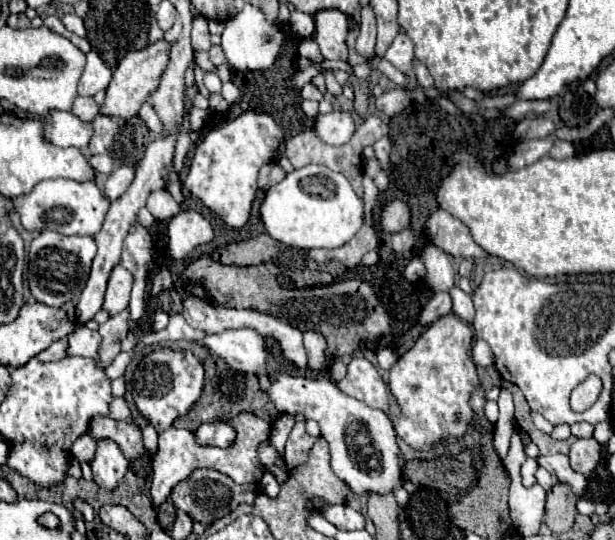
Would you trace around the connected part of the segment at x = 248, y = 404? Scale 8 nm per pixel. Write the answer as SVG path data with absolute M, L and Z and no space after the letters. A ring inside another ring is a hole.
M209 355L209 359L205 359L205 389L203 389L201 399L193 405L193 409L187 415L179 417L173 425L195 431L201 423L227 421L227 419L239 415L239 413L255 413L257 417L263 417L271 423L281 417L281 413L275 409L275 405L261 391L257 377L233 371L233 369L229 369L229 365L221 357ZM225 393L227 393L227 397L225 397Z

